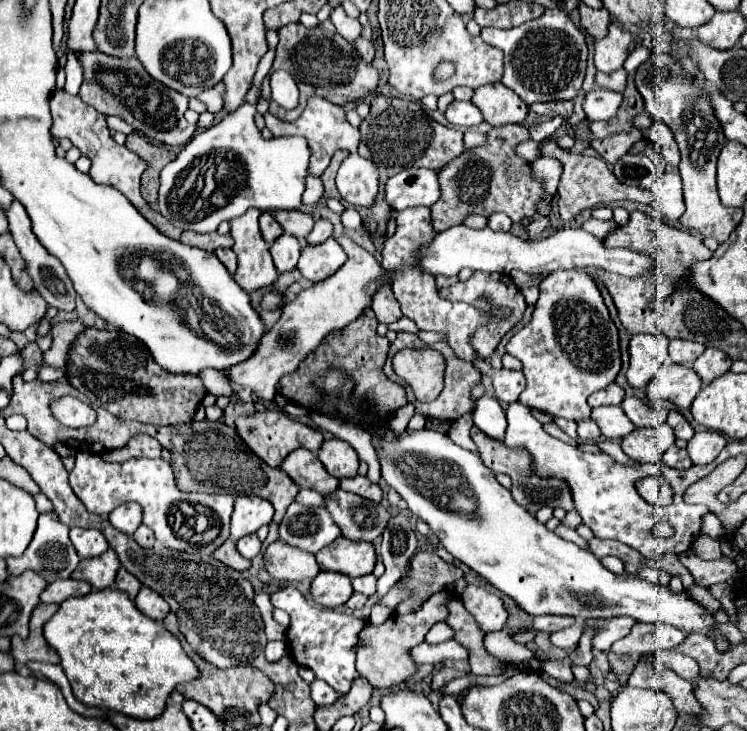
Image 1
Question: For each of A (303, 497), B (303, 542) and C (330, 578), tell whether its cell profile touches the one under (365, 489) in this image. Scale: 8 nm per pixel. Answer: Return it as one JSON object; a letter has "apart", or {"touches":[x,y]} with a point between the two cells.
{"A":"apart","B":"apart","C":"apart"}

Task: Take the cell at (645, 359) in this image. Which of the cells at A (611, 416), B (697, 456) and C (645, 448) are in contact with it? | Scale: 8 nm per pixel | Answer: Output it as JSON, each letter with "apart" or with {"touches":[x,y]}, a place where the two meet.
{"A":"apart","B":"apart","C":"apart"}

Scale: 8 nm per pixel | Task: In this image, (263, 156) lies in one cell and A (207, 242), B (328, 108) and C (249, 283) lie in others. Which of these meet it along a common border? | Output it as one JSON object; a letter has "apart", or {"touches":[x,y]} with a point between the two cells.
{"A":{"touches":[199,232]},"B":{"touches":[306,142]},"C":{"touches":[245,212]}}

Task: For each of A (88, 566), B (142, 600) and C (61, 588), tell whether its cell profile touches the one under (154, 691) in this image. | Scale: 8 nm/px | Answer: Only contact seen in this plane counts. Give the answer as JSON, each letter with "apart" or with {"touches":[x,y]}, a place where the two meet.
{"A":{"touches":[102,588]},"B":{"touches":[144,613]},"C":{"touches":[75,596]}}

